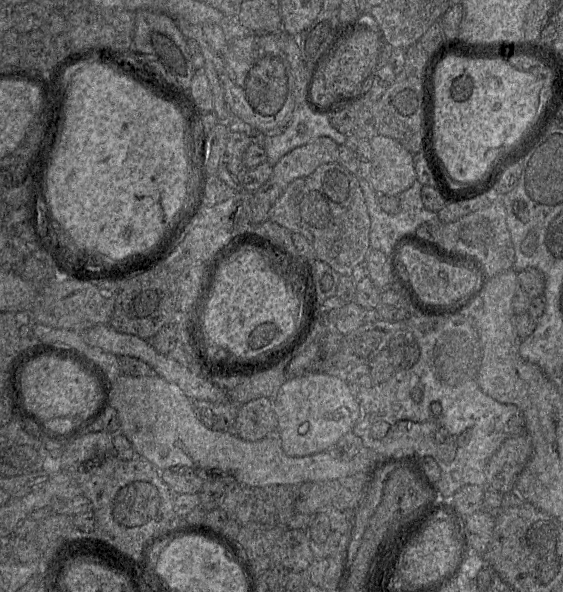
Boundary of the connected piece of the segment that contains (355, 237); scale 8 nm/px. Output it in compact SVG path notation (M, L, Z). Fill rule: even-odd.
M339 162L323 163L305 177L304 187L294 205L294 218L301 227L313 234L316 258L327 263L341 276L351 276L354 268L367 259L371 249L370 216L363 191L359 185L358 176Z

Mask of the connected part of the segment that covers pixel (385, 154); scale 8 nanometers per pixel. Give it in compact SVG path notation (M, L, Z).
M376 134L370 140L372 149L372 166L368 180L379 195L399 196L416 181L413 154L397 140Z

